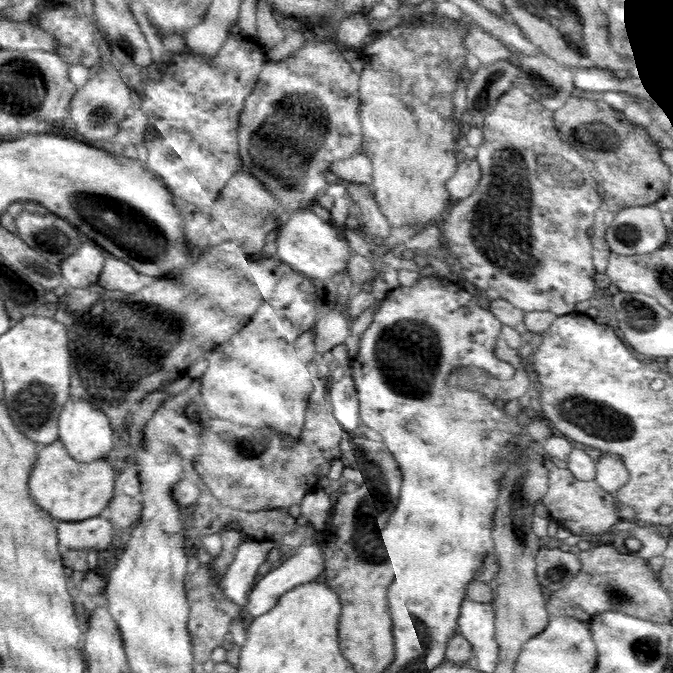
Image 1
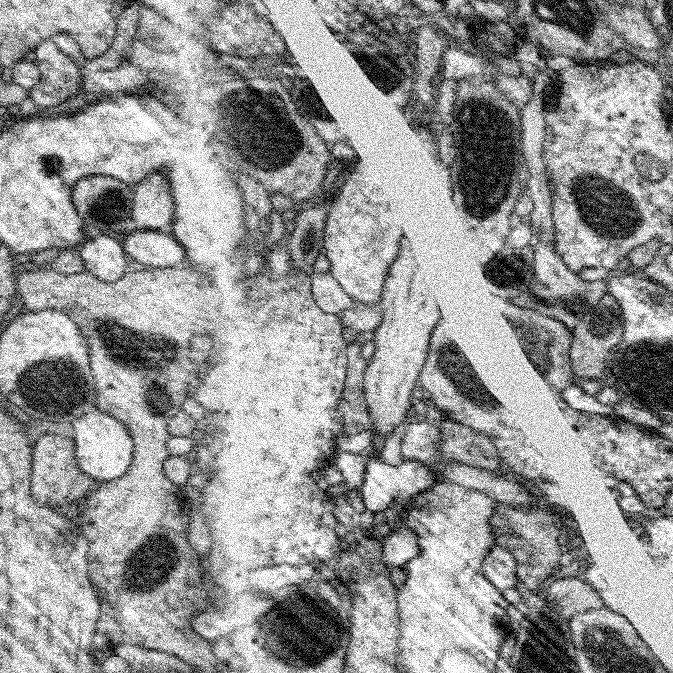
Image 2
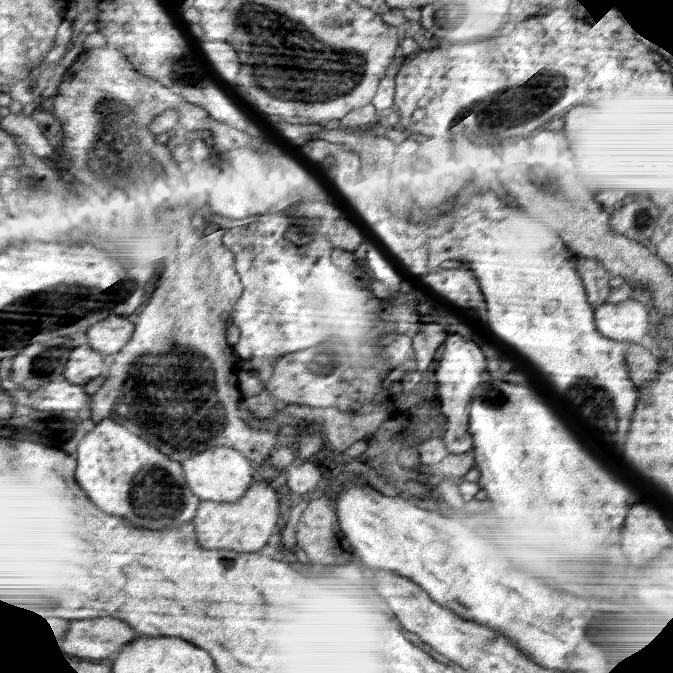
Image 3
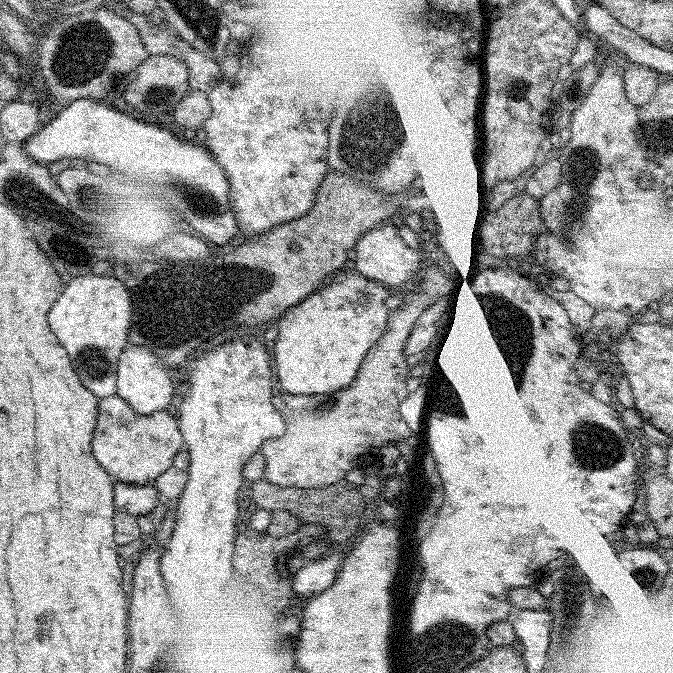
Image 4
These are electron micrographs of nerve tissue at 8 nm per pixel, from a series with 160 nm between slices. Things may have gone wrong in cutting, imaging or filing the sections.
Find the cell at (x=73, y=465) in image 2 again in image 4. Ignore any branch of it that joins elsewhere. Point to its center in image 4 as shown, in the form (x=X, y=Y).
(x=132, y=449)

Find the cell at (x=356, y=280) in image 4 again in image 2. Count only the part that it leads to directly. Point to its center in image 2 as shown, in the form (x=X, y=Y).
(x=291, y=359)

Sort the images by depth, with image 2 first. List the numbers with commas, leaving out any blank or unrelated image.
2, 3, 1, 4

